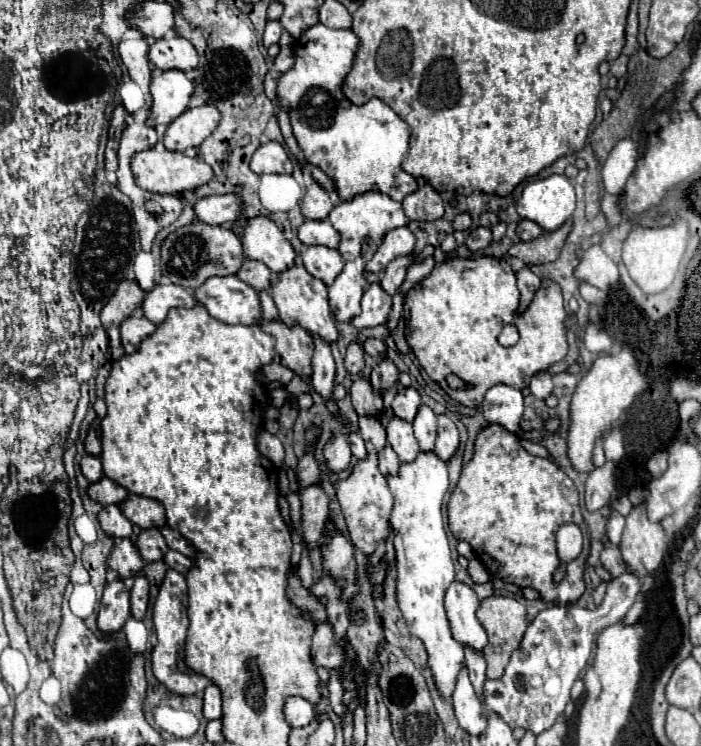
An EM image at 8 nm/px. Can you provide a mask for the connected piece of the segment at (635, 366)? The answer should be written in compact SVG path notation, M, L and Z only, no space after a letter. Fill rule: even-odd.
M622 345L618 353L600 355L592 369L580 379L570 403L572 425L568 433L568 457L576 471L592 471L592 449L598 435L602 435L622 411L626 411L638 395L642 395L650 387L646 373L640 369L638 359L634 357L632 349Z

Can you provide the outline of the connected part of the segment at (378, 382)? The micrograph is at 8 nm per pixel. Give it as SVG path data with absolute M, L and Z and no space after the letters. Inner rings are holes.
M386 357L386 359L382 359L382 361L378 363L378 367L372 371L370 383L372 383L372 387L374 387L376 391L384 393L386 389L390 389L390 387L398 381L398 375L400 375L400 373L398 373L394 361L392 361L390 357Z

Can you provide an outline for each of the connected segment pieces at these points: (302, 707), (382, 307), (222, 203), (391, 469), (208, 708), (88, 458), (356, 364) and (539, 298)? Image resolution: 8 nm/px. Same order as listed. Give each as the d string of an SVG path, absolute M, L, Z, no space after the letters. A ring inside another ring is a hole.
M290 697L284 705L286 721L292 727L306 727L306 711L312 711L310 703L304 699L298 699L298 697Z
M372 283L362 295L362 313L352 319L352 325L356 329L382 325L388 321L390 311L392 311L392 295L388 295L380 287L380 283Z
M210 195L194 203L194 213L202 223L226 225L238 217L242 201L238 195Z
M386 445L384 449L380 449L380 455L378 455L378 467L382 471L382 475L390 475L390 473L396 473L398 467L400 467L400 459L398 455L394 453L394 449L390 445Z
M208 685L204 691L204 717L210 719L220 719L222 717L222 695L216 685Z
M82 455L80 459L80 469L82 469L82 475L94 483L102 477L102 463L100 463L100 457L94 457L94 455Z
M350 343L348 351L346 351L344 365L346 365L346 371L348 371L350 375L358 375L358 373L360 373L360 369L364 367L364 349L362 349L362 345Z
M446 257L426 279L404 293L406 341L428 377L440 383L456 403L480 407L490 387L504 383L524 389L532 375L566 357L566 311L560 285L542 279L542 287L524 313L518 313L518 305L520 291L516 287L516 275L504 257ZM506 323L516 325L520 331L520 341L512 347L502 347L496 339ZM448 373L458 375L468 387L450 389L446 385Z

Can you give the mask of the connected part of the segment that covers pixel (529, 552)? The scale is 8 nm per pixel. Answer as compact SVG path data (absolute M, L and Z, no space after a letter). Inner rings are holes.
M490 423L478 433L476 443L474 443L474 455L470 463L464 465L458 485L452 491L450 501L448 501L448 525L450 525L450 531L456 535L456 539L470 543L470 547L474 549L474 555L486 565L492 577L514 583L518 587L532 587L540 591L544 601L554 601L554 603L576 603L580 595L584 593L584 565L586 565L586 557L590 551L590 535L588 535L588 527L580 511L576 485L550 459L530 455L520 445L518 437L510 433L508 429L504 429L502 425ZM566 523L576 523L582 529L584 551L578 559L568 563L568 573L564 581L554 585L552 575L560 563L556 555L554 535Z

